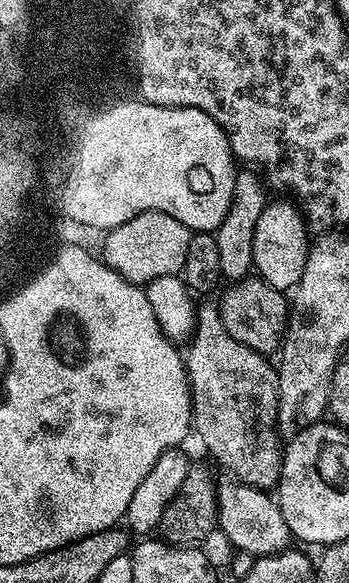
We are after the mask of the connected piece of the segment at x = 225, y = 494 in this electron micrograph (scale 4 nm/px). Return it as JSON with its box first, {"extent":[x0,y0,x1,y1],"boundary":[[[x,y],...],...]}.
{"extent":[216,480,292,558],"boundary":[[[227,480],[216,486],[218,528],[239,552],[247,552],[256,558],[271,556],[274,552],[285,552],[291,547],[292,537],[288,522],[281,520],[277,499],[269,491],[241,484],[239,480]]]}

